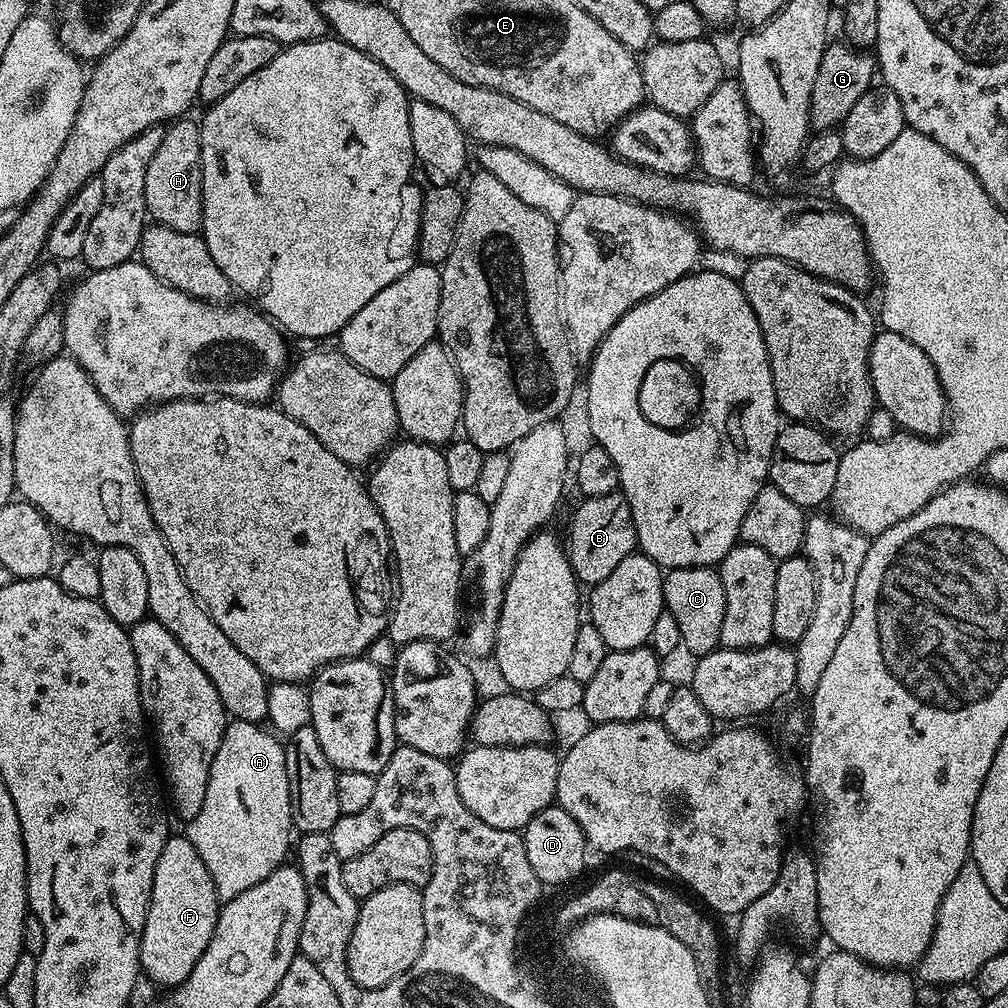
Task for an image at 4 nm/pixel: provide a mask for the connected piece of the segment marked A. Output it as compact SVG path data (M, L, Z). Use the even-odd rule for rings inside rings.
M235 718L229 719L222 734L222 743L214 762L210 762L210 782L206 782L206 802L193 820L187 821L186 835L198 850L198 858L206 862L210 878L214 878L214 890L221 901L238 898L242 890L258 886L262 878L270 878L274 869L281 867L289 859L290 845L294 840L292 822L292 795L290 778L286 770L286 748L279 744L277 733L264 729L263 723L255 724Z

